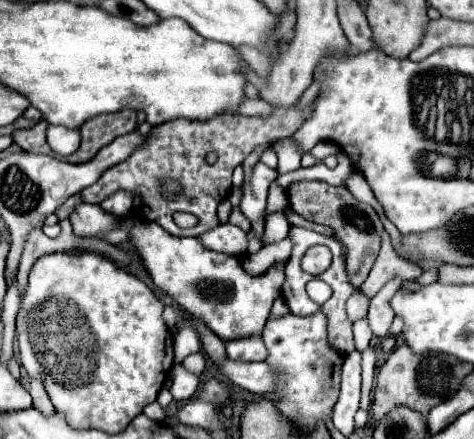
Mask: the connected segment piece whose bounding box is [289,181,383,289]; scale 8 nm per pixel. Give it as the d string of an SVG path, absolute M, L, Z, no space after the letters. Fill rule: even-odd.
M301 181L293 183L289 187L289 205L295 209L301 217L313 223L327 225L335 231L335 237L345 245L345 261L347 261L347 273L351 283L359 289L363 281L367 279L377 253L381 249L381 233L383 223L375 209L367 203L357 201L345 187L335 187L323 181Z

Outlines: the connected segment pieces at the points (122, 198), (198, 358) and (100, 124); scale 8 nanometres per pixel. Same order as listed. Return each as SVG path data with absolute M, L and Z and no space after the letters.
M117 191L115 195L111 195L109 199L105 199L101 203L103 211L115 215L115 217L125 217L131 213L131 195L127 191Z
M201 353L187 355L187 357L183 359L183 365L185 365L189 371L193 371L193 373L201 375L201 373L203 373L203 369L205 369L205 357L203 357Z
M133 109L97 115L95 119L89 119L87 123L83 123L83 127L81 127L83 141L81 141L79 151L75 151L73 155L61 157L61 159L69 161L69 163L91 161L103 145L107 145L115 138L131 132L136 128L136 125L137 112Z

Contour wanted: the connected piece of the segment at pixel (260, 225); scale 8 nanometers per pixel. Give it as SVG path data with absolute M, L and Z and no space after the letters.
M257 163L250 182L245 183L242 187L243 196L239 203L239 209L243 211L243 215L247 215L247 219L251 221L251 231L257 235L263 246L266 245L263 236L269 185L275 179L277 179L275 169L269 169L267 165Z

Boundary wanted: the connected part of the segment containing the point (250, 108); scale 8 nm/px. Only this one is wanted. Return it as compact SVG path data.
M247 97L243 103L239 103L239 113L243 115L269 115L271 105L259 97Z

